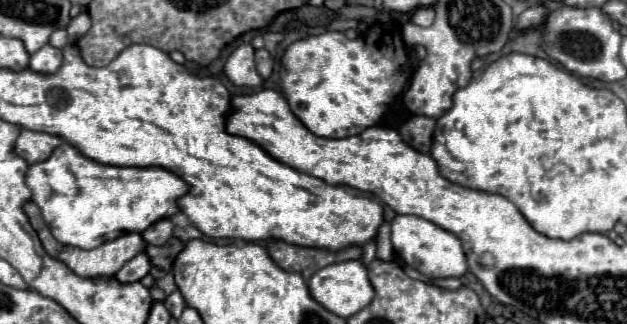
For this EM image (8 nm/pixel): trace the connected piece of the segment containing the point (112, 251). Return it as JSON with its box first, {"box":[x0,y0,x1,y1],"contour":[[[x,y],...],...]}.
{"box":[23,202,145,278],"contour":[[[25,202],[23,210],[25,210],[25,214],[27,214],[27,218],[29,218],[31,226],[33,226],[33,230],[37,232],[37,236],[39,236],[39,240],[41,240],[45,252],[47,252],[51,258],[63,262],[71,272],[75,272],[75,274],[81,276],[81,278],[113,276],[117,270],[121,270],[131,258],[135,258],[135,256],[137,256],[139,252],[143,252],[143,248],[145,248],[141,234],[125,234],[125,236],[115,238],[115,240],[111,240],[111,242],[103,242],[101,246],[97,246],[97,248],[93,248],[93,250],[81,250],[81,248],[61,246],[61,244],[49,234],[49,228],[45,226],[45,222],[43,222],[43,218],[41,218],[41,212],[37,210],[37,204],[35,204],[35,202]]]}

